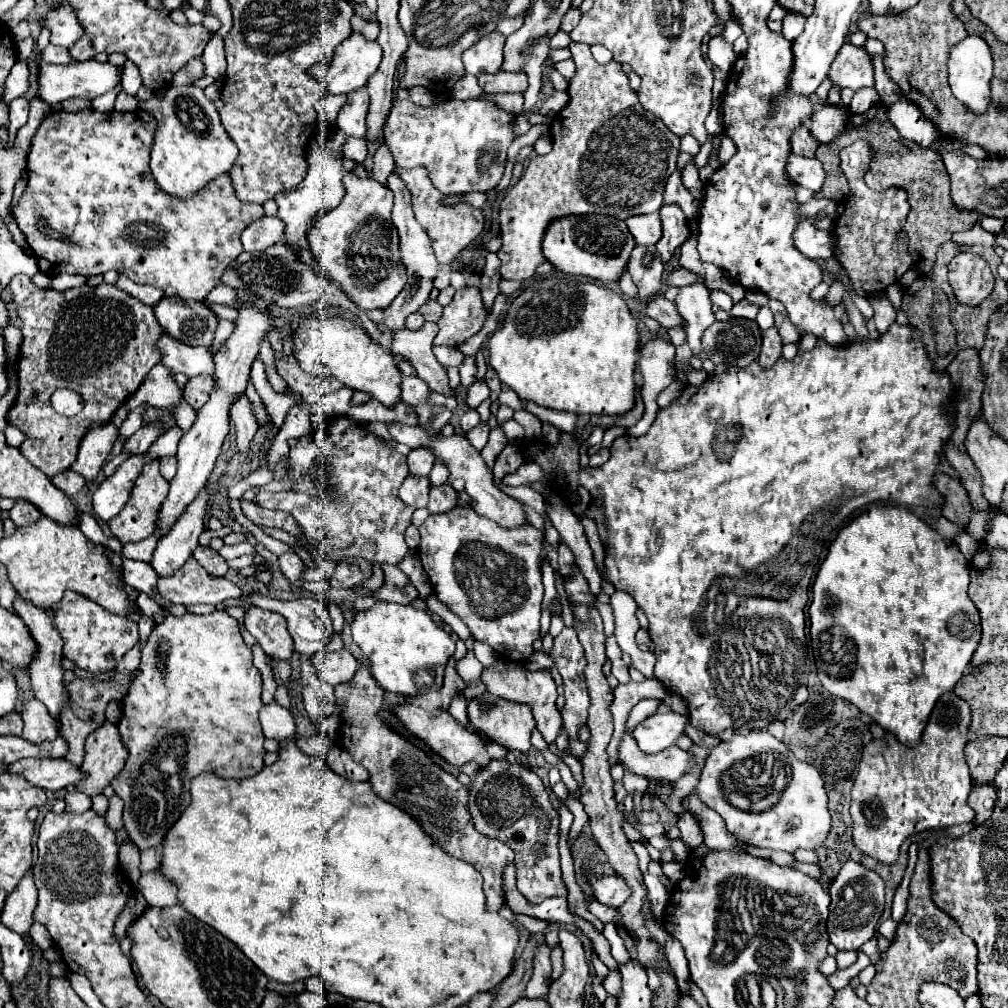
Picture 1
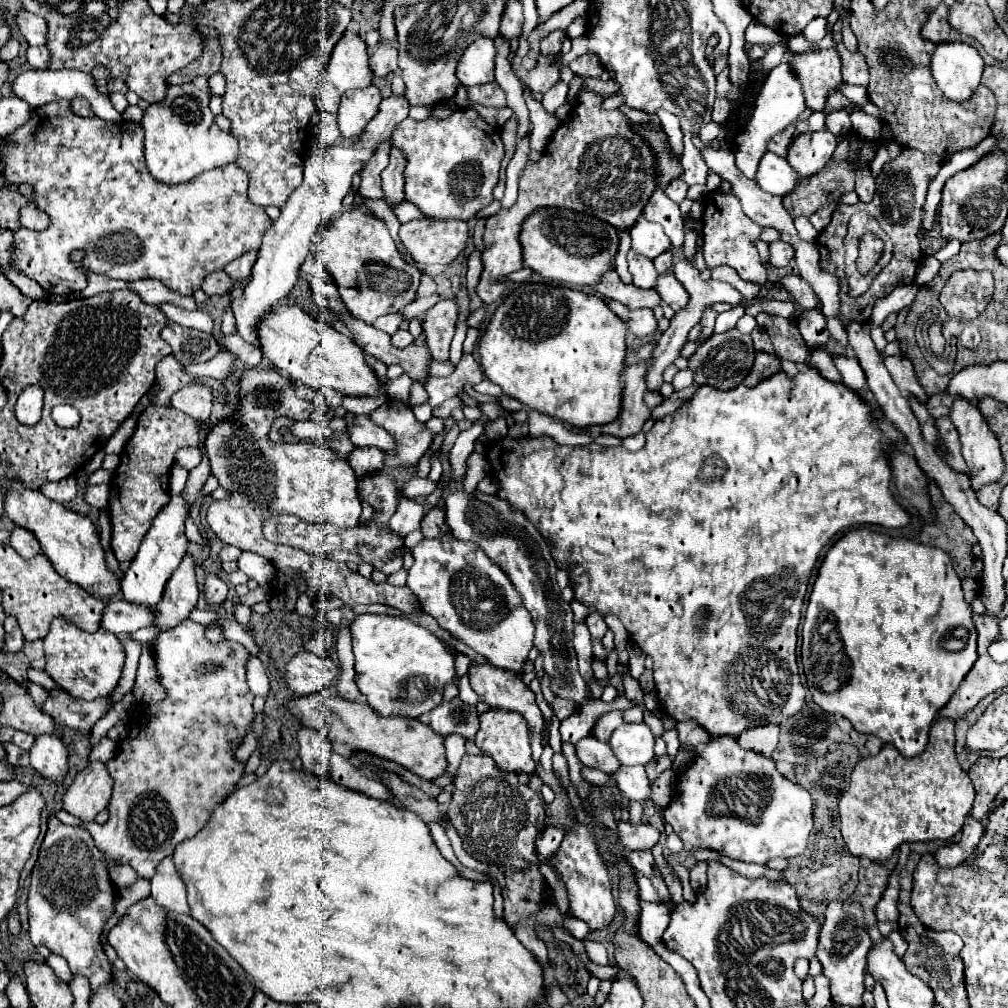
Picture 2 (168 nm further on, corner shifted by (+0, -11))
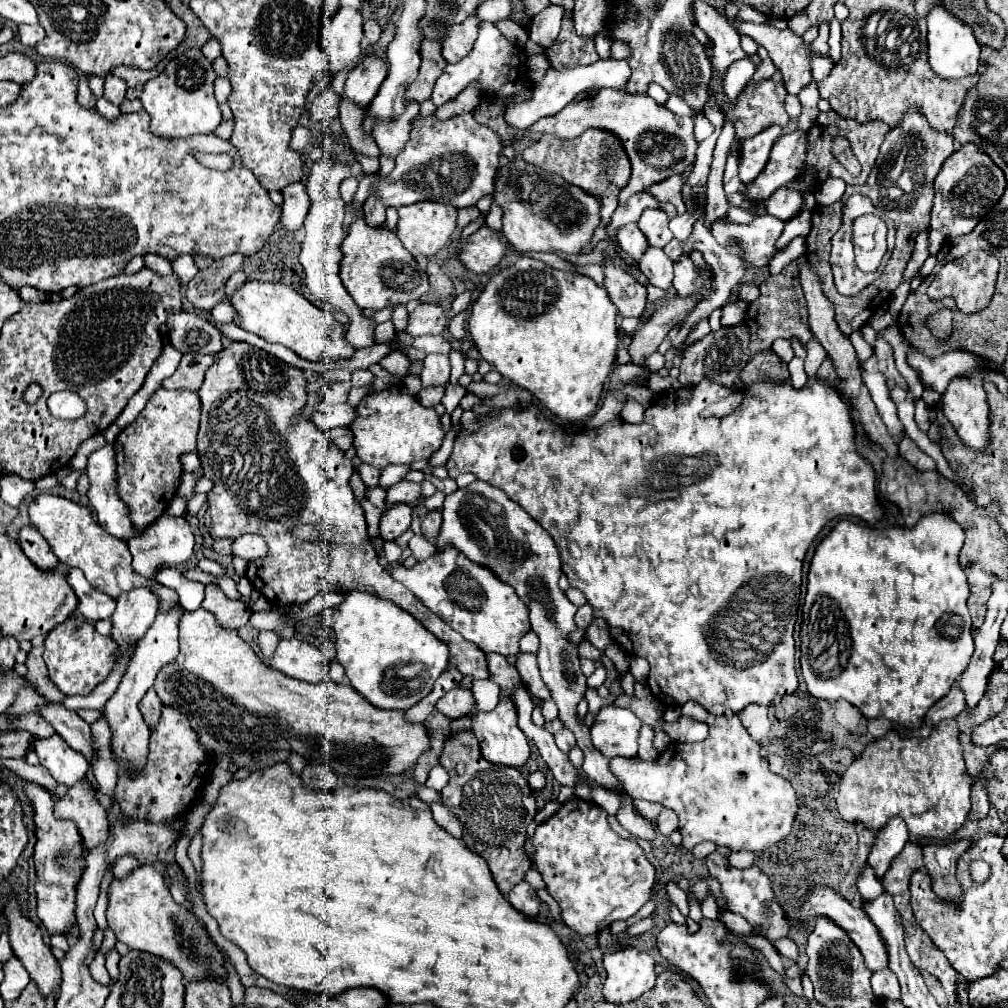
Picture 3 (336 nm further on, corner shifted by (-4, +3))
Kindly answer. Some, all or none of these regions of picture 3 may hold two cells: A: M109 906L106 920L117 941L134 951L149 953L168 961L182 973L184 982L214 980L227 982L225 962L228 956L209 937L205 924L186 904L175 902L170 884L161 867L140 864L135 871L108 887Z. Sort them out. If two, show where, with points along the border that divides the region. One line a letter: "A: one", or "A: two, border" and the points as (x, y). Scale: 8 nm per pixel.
A: one

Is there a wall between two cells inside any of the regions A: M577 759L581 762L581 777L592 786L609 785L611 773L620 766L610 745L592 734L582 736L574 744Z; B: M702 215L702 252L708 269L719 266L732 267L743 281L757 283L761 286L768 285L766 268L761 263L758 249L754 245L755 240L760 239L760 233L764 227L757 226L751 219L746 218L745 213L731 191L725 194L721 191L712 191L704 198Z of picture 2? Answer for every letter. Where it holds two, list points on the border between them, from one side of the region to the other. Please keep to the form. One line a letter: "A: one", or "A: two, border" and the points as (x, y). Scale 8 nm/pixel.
A: two, border (583, 766), (592, 766), (610, 773)
B: one

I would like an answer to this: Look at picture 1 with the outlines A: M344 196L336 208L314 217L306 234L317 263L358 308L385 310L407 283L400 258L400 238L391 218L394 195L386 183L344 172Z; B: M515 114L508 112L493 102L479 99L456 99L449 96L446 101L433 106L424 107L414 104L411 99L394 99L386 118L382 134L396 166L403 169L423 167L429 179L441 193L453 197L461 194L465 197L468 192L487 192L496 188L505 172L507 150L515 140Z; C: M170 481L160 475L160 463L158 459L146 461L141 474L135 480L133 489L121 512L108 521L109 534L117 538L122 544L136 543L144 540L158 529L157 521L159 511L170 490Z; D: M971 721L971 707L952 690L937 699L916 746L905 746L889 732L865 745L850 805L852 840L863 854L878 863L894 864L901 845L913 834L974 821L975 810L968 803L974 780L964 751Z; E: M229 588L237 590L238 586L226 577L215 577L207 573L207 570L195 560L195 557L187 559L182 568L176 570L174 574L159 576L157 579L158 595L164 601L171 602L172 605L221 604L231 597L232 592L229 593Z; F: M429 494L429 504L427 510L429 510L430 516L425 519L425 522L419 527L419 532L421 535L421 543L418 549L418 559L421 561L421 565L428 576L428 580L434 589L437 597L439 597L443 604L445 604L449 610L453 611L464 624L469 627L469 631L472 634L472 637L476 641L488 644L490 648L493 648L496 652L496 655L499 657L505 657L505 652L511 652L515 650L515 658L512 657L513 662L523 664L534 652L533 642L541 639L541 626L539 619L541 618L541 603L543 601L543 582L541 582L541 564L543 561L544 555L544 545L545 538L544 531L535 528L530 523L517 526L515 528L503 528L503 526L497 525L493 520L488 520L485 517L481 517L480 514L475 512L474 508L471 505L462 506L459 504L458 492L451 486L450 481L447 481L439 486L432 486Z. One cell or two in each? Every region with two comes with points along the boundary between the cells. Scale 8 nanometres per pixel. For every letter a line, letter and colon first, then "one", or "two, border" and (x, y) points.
A: one
B: one
C: one
D: one
E: one
F: two, border (458, 503), (455, 507), (449, 508), (446, 511), (430, 515)

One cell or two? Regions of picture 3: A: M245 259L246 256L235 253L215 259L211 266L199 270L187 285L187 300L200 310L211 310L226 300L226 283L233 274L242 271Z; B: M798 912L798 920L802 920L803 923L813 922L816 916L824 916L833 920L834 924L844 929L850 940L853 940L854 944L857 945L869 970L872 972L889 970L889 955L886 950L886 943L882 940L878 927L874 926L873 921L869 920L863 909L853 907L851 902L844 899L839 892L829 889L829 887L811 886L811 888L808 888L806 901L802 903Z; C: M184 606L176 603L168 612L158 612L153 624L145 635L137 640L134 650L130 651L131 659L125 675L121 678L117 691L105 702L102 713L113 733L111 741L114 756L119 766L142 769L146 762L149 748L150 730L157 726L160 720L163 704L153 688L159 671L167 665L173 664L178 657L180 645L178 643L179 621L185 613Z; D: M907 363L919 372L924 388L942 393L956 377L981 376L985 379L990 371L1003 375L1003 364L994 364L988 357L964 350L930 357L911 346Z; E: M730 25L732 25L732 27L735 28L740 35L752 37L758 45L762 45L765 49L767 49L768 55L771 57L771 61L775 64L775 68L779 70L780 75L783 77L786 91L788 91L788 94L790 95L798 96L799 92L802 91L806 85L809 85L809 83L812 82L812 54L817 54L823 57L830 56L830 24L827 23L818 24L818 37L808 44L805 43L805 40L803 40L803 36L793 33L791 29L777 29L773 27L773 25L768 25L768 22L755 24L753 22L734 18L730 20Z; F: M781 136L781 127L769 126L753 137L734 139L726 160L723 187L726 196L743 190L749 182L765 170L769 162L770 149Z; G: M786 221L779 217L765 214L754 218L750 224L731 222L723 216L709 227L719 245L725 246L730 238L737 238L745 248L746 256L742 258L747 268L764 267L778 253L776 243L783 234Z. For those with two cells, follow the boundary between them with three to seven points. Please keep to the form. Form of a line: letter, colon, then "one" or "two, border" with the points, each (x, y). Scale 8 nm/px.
A: one
B: one
C: two, border (151, 688), (144, 693), (137, 704), (142, 719), (150, 729)
D: one
E: one
F: two, border (742, 140), (739, 150), (738, 176), (745, 186)
G: one

